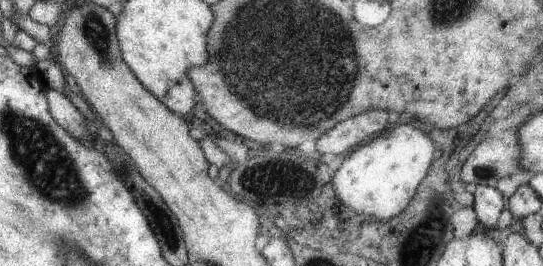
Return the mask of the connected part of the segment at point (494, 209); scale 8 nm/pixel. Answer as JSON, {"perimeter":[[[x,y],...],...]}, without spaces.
{"perimeter":[[[477,185],[473,195],[473,209],[478,223],[486,228],[495,228],[498,217],[505,207],[504,196],[494,187],[485,187],[484,185]]]}

